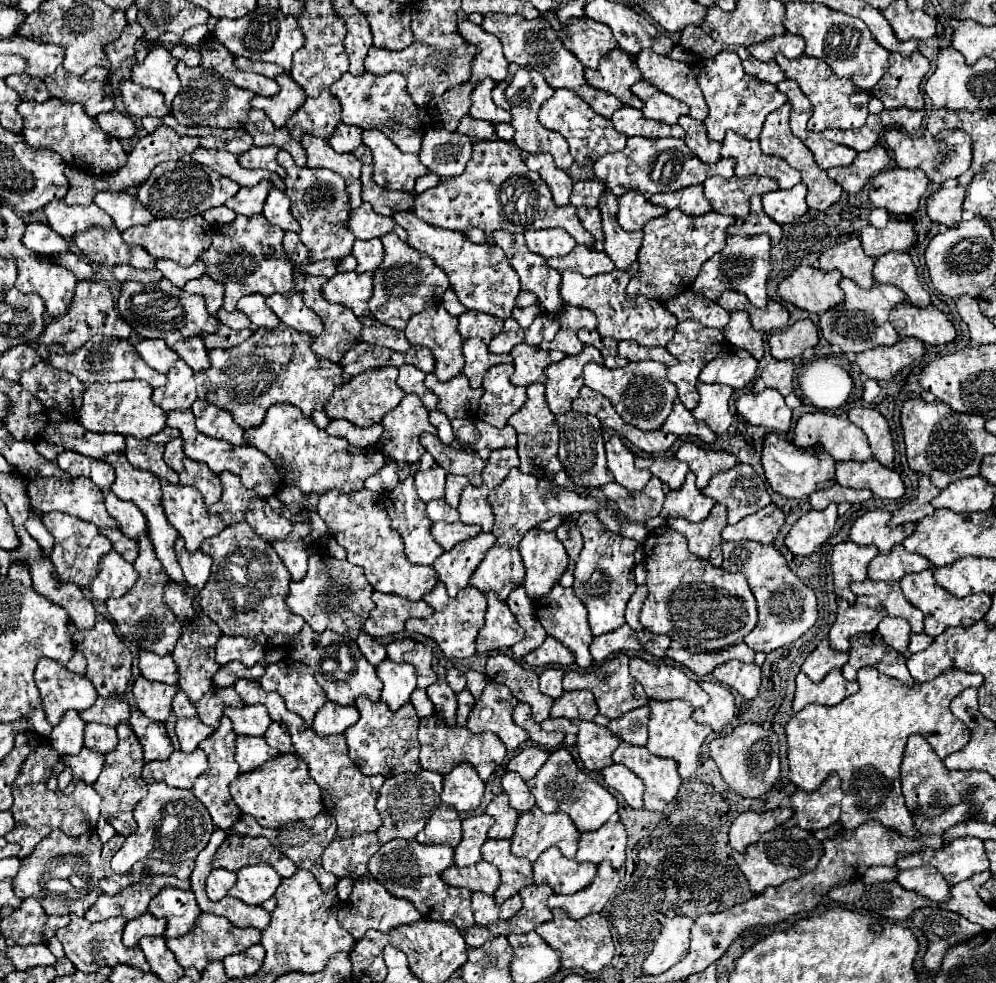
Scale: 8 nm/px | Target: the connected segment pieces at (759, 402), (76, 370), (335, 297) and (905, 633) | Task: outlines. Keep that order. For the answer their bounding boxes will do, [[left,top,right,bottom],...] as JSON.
[[735,388,791,434],[49,338,165,388],[321,272,373,316],[879,618,911,654]]

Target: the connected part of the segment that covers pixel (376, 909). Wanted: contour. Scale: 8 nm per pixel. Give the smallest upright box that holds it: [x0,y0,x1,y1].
[337,876,421,940]

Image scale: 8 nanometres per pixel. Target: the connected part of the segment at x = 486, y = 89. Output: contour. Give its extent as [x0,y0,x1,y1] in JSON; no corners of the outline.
[469,78,511,124]

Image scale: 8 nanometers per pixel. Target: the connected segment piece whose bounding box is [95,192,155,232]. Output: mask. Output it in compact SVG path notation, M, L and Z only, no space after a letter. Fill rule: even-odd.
M99 192L95 196L95 204L115 220L119 232L137 224L145 226L155 220L155 216L127 192Z

